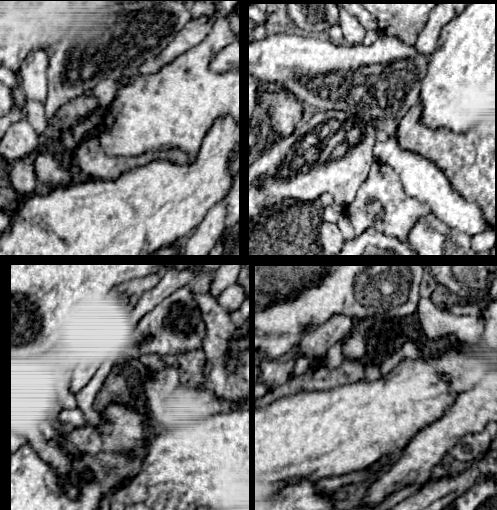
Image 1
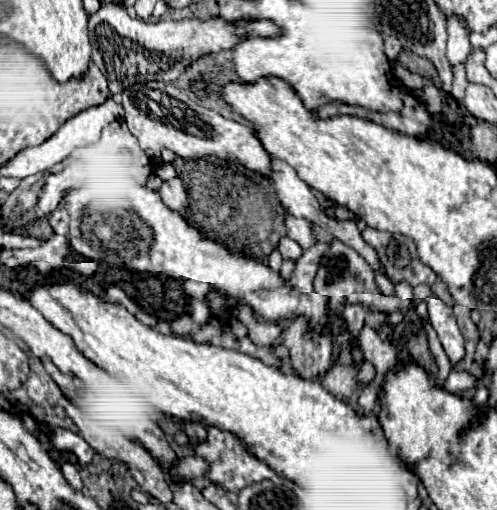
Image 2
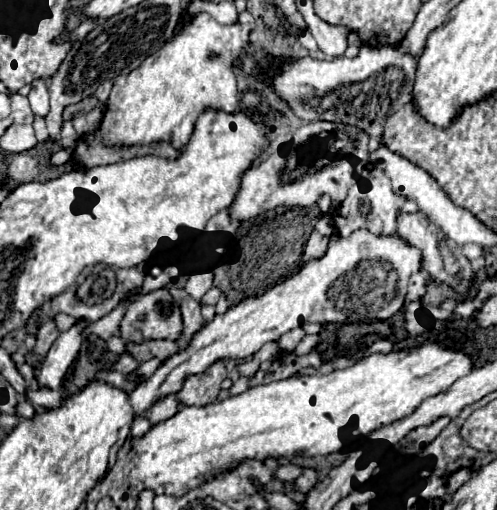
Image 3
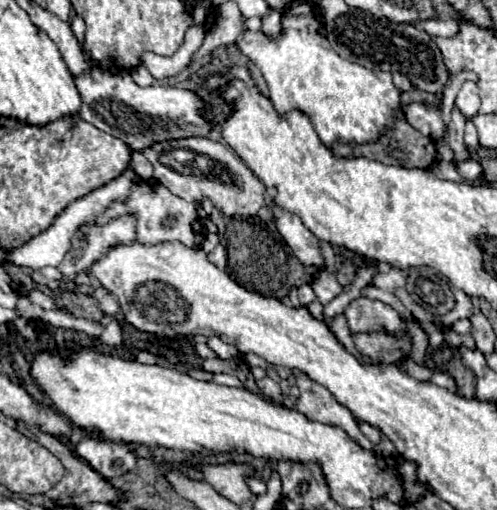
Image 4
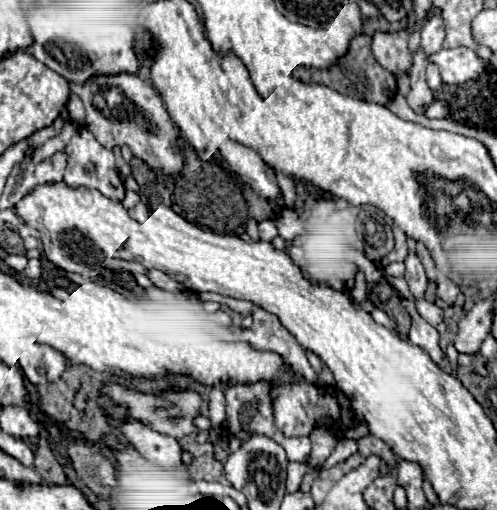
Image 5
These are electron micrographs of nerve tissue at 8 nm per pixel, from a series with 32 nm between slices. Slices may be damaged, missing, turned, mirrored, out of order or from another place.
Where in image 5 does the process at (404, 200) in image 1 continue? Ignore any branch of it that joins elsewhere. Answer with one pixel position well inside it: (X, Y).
(92, 166)

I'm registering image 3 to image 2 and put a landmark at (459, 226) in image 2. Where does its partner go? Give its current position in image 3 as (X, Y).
(43, 244)

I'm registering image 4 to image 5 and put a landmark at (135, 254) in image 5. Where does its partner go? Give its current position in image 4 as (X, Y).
(192, 324)

